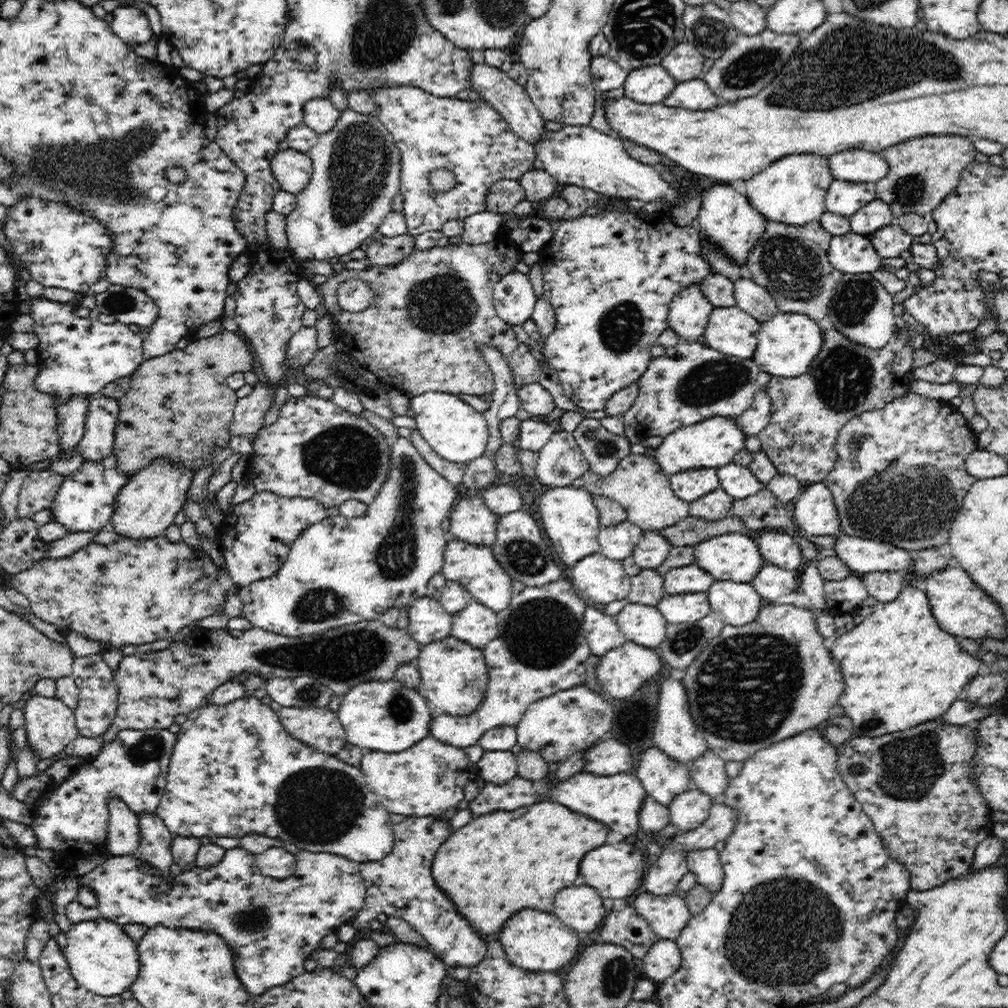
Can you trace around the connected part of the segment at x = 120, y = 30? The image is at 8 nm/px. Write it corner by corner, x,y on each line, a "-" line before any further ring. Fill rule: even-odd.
120,5
113,11
110,27
128,45
146,44
154,40
150,22
140,7

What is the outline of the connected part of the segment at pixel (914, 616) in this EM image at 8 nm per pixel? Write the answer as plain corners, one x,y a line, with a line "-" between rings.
913,585
905,586
896,600
889,603
879,602
873,606
872,613
865,616
862,622
854,627
854,630
842,634
832,646
830,646
830,652
834,658
840,660
840,666
842,666
842,674
844,674
844,680
846,680
846,688
840,696
840,704
844,706
846,710
846,717
852,718
854,723
854,734
856,737
868,737
876,738
884,736
885,734
892,734
896,731
905,731
909,728
915,727
916,724
924,724
928,721
942,719
943,715
950,710
950,705
958,700
960,693
963,691
966,684
970,684
970,680
974,680
975,675
979,672
982,662
980,658
971,656
965,650
962,650
960,646
960,639
954,635
944,632
937,620
934,618
928,595
926,591
922,591

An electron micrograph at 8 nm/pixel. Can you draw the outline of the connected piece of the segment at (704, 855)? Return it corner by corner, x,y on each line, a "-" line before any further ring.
715,848
692,849
684,852
684,859
686,859
689,870
697,877
697,882
712,889
715,894
724,880
719,851

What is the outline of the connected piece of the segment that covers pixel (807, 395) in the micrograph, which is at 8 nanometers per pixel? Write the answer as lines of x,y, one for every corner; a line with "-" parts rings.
836,329
823,331
824,344
808,370
800,376
773,376
767,384
771,398
771,420
768,426
758,433
762,450
775,464
778,475
790,475
800,484
817,483
834,468
838,460
836,453
840,429
862,412
880,410
898,396
908,394
911,387
910,368
917,345
908,345
908,332
895,333
885,347
870,349
852,343

